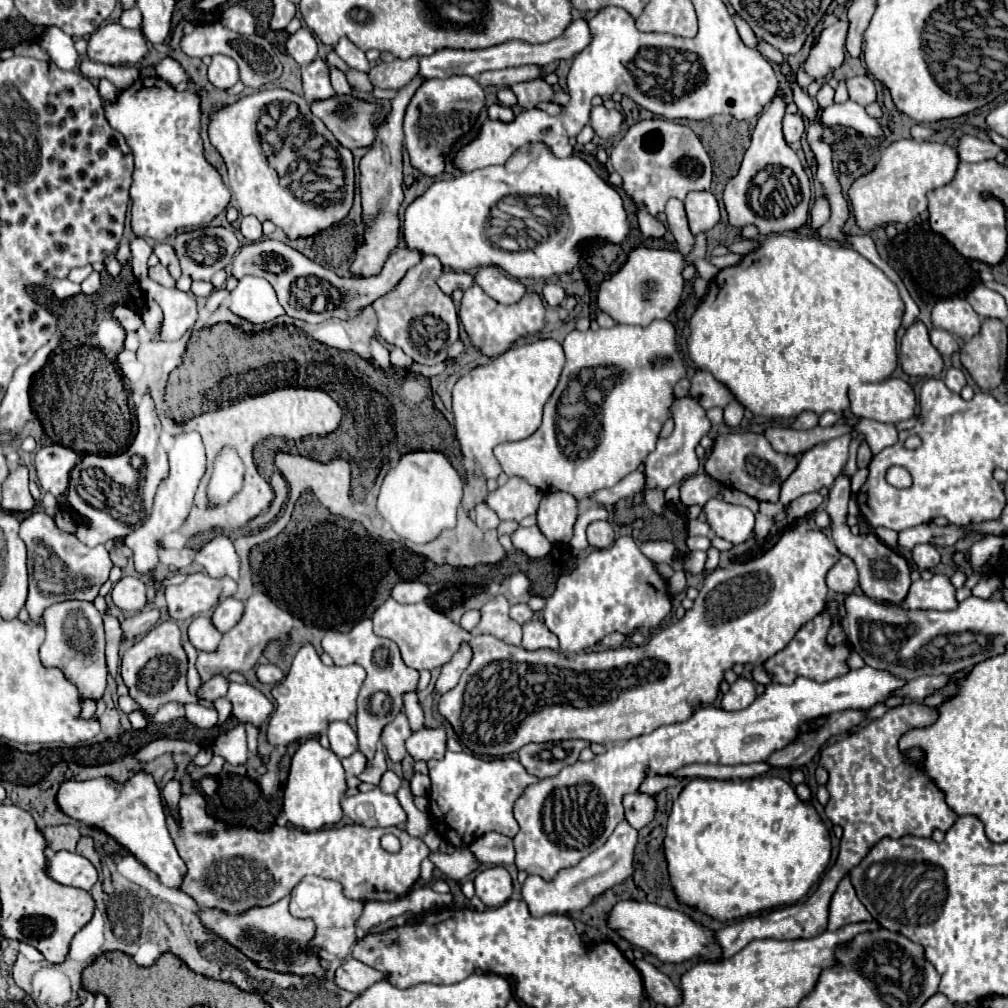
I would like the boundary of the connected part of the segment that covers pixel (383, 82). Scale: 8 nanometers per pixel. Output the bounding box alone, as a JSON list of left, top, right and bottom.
[368,57,418,89]

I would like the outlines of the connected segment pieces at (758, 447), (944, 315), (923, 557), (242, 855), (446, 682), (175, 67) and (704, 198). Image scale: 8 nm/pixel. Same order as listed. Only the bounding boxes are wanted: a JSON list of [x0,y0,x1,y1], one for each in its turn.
[[704,431,798,501],[932,297,982,339],[912,545,940,571],[166,789,430,915],[434,643,472,695],[156,59,188,87],[684,191,720,235]]

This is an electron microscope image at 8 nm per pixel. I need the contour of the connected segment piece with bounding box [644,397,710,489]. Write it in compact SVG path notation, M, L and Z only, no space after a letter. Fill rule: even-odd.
M682 397L676 399L672 405L672 419L674 419L674 431L670 437L662 439L656 443L656 449L648 455L646 459L646 489L648 487L660 487L660 489L668 489L674 483L684 481L686 477L694 475L700 467L698 457L694 453L698 441L708 433L710 429L710 421L706 417L706 411L700 407L698 399L692 397Z

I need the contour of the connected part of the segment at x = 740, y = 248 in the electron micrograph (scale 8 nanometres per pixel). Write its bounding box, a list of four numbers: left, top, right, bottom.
[729,240,760,255]

